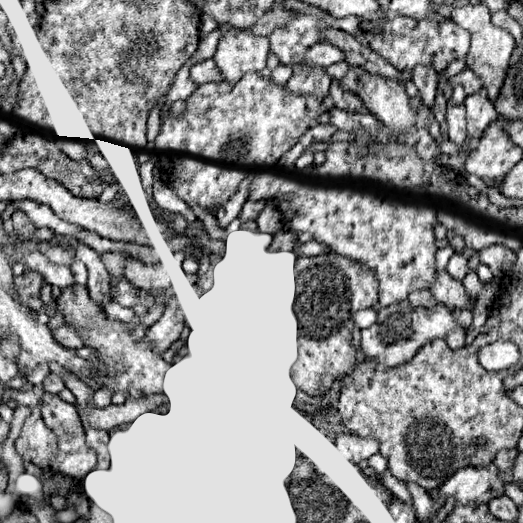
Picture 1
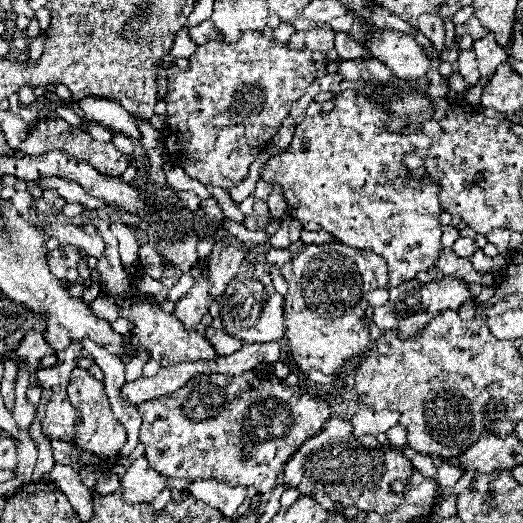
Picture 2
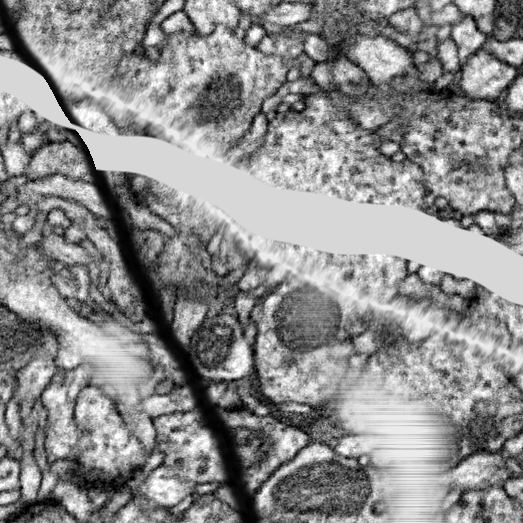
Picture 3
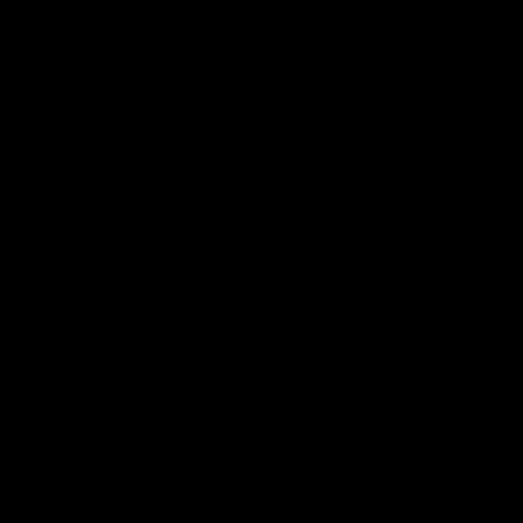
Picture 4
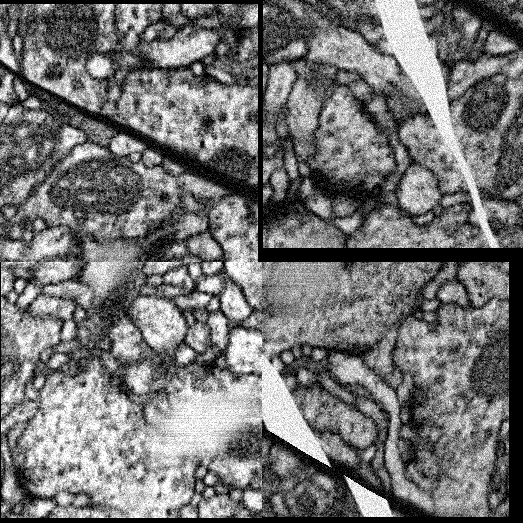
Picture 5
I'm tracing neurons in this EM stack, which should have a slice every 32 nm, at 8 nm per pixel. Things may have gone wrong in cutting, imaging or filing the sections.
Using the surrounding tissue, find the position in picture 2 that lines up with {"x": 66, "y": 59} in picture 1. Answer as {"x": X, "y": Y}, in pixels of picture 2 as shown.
{"x": 75, "y": 21}

